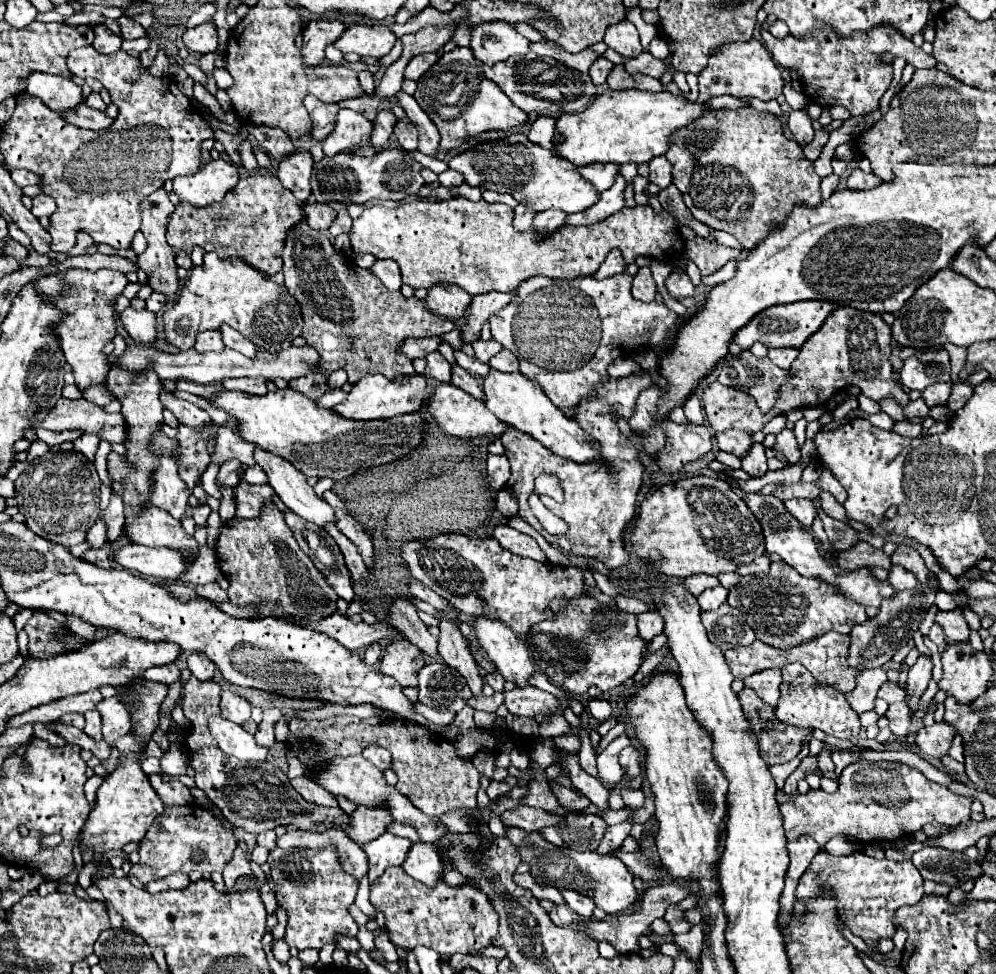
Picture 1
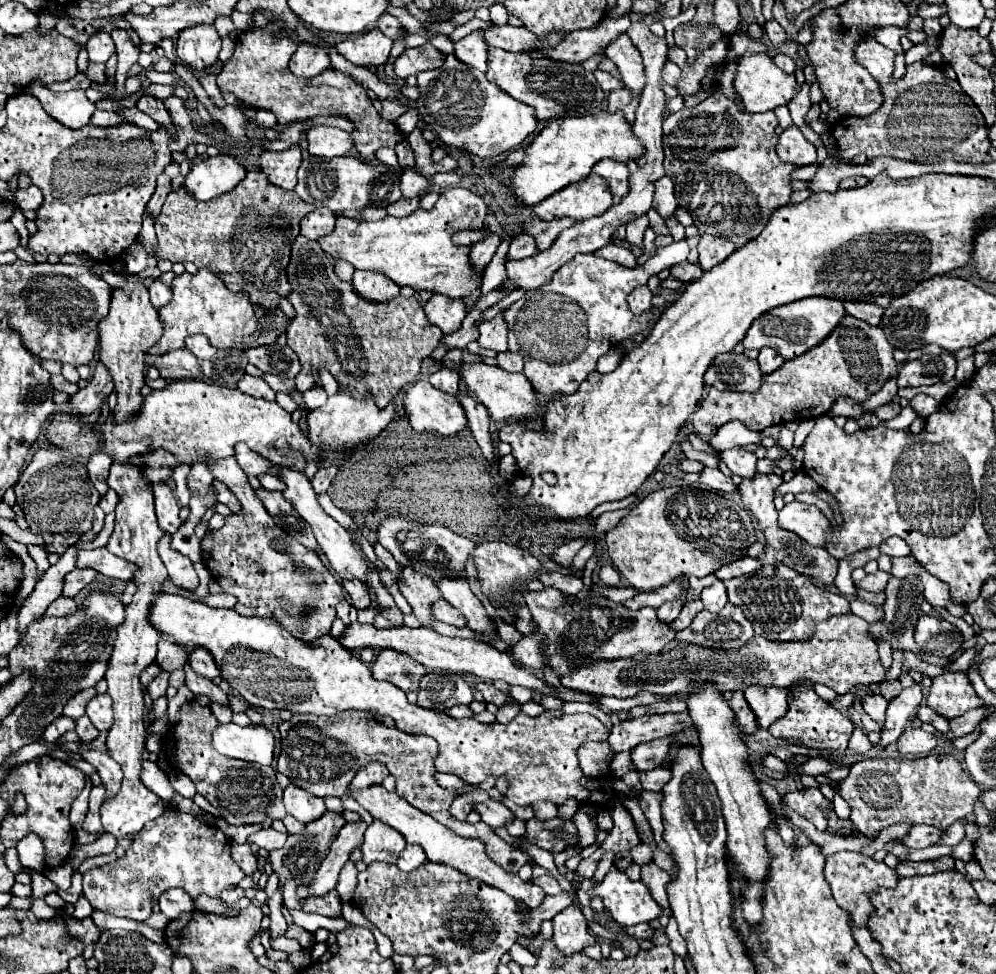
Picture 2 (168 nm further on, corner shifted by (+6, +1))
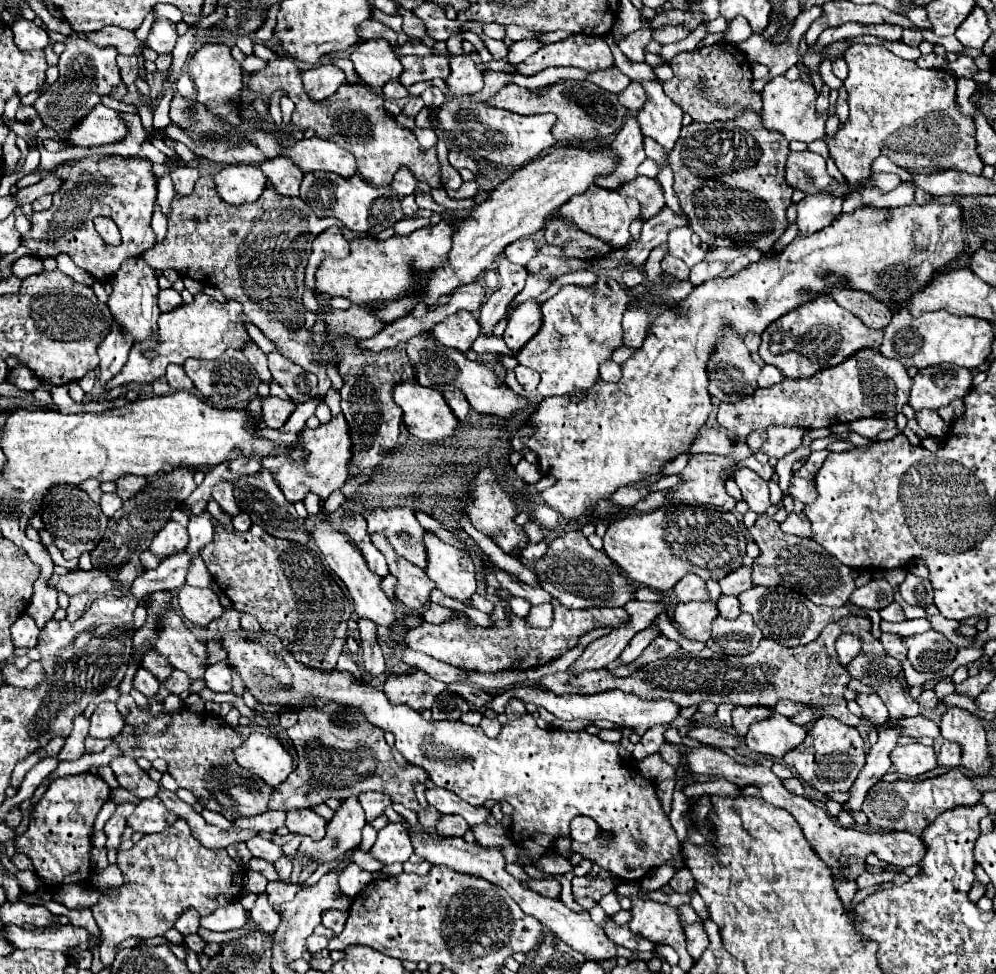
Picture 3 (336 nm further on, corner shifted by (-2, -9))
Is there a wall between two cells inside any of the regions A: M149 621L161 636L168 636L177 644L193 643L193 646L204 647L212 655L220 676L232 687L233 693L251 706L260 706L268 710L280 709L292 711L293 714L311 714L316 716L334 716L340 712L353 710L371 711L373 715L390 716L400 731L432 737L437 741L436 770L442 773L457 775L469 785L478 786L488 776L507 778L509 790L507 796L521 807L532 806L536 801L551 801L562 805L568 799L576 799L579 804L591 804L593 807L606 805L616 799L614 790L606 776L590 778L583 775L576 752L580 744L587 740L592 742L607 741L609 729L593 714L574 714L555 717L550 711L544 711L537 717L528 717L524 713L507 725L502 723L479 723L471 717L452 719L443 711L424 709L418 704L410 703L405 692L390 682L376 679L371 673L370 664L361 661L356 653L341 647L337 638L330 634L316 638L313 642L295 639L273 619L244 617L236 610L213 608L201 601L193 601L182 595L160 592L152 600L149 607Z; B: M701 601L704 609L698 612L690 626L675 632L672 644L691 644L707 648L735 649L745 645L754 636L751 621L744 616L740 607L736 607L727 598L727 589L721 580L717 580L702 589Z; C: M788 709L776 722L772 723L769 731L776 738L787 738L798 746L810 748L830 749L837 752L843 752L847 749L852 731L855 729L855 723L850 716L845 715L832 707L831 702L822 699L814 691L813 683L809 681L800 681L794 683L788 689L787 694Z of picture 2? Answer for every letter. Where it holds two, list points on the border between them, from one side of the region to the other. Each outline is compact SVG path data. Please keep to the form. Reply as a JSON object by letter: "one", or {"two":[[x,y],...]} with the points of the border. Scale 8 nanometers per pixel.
{"A":"one","B":{"two":[[729,602],[716,612],[703,610]]},"C":"one"}

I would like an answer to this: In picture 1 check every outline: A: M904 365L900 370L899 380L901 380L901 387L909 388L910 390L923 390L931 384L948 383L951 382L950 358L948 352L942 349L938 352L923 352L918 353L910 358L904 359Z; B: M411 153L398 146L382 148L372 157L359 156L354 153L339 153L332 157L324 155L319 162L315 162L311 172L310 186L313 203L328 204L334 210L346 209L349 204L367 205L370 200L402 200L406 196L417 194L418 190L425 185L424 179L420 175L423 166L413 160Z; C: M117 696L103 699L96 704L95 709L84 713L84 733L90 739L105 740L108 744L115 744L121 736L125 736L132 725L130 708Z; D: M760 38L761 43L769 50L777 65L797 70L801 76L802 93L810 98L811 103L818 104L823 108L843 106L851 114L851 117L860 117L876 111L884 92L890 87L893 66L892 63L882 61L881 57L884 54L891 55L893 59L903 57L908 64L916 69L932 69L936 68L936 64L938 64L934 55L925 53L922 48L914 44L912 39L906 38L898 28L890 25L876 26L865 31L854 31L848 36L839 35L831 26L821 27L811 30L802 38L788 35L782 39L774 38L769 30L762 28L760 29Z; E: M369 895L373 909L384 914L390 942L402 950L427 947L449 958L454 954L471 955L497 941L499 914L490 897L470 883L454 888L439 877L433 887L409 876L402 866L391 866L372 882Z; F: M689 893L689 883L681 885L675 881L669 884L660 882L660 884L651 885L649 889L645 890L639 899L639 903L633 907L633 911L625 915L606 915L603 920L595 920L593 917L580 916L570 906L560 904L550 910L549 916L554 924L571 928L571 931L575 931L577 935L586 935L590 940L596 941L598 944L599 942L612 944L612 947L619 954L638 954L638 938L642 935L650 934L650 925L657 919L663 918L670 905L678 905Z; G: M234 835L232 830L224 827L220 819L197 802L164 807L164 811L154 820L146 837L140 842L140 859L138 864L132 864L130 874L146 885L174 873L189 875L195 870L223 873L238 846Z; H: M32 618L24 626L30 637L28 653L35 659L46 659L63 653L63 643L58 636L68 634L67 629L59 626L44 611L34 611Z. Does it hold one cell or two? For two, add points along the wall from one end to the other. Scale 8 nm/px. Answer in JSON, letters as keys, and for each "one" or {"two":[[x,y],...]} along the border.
{"A":"one","B":"one","C":{"two":[[95,708],[101,718],[101,734],[103,739]]},"D":"one","E":"one","F":"one","G":"one","H":"one"}

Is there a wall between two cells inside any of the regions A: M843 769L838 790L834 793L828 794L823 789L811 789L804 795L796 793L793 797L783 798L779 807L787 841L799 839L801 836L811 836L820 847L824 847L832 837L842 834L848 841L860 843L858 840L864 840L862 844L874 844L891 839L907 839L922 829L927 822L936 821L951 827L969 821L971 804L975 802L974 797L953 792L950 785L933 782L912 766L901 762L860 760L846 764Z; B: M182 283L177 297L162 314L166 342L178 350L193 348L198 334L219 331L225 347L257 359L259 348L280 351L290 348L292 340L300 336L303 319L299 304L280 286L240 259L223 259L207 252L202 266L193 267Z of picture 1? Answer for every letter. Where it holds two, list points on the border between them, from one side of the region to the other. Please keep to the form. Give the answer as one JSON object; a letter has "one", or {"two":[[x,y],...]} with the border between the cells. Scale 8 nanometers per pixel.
{"A":"one","B":{"two":[[218,330],[225,324],[230,325],[251,339],[259,347]]}}

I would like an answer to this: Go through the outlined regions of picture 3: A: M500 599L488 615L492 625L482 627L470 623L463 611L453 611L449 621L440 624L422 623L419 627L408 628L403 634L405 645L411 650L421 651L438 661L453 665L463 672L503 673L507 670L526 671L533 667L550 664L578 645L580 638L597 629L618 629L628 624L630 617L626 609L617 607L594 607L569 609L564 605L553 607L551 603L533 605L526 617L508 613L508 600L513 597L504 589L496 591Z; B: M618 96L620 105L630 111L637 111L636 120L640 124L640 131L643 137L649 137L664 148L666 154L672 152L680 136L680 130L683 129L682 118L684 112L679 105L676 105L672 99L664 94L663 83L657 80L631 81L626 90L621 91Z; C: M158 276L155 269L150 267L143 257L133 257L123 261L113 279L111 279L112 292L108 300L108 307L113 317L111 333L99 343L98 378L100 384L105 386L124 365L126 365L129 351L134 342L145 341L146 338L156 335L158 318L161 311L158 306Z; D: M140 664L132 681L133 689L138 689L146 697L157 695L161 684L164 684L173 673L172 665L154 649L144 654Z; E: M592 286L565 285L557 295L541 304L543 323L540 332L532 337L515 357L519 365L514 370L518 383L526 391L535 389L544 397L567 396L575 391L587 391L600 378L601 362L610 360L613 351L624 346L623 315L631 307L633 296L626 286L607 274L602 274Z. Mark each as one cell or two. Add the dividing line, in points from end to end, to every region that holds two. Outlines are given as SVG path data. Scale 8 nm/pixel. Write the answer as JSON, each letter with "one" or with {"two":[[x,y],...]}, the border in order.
{"A":{"two":[[554,607],[552,609],[551,623],[546,628],[533,626],[523,617]]},"B":{"two":[[641,81],[646,98],[639,111]]},"C":{"two":[[113,322],[123,331],[134,341]]},"D":{"two":[[141,666],[146,668],[161,683]]},"E":{"two":[[519,364],[533,368],[539,375],[540,380],[537,384],[537,389]]}}

